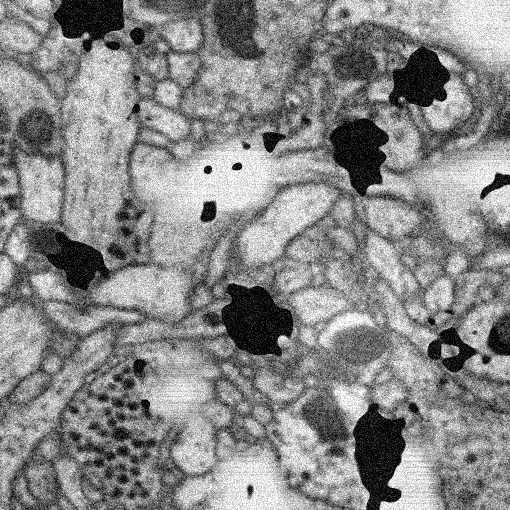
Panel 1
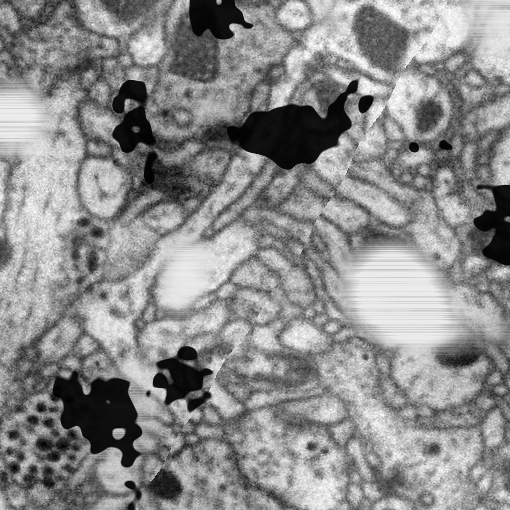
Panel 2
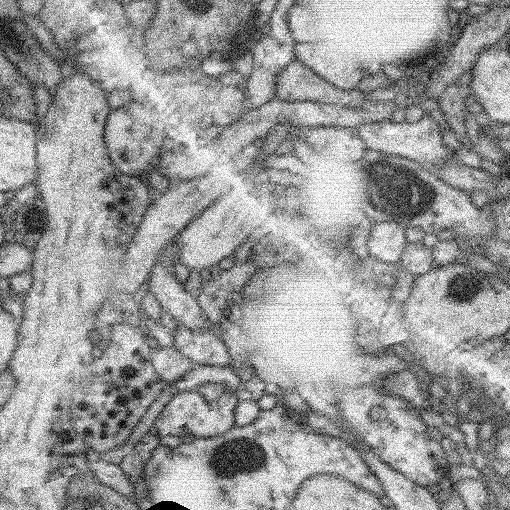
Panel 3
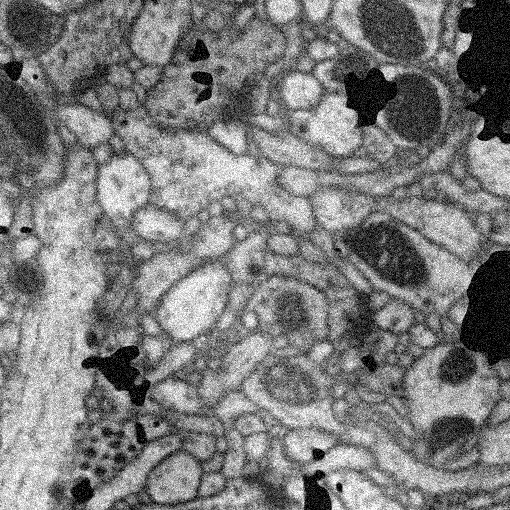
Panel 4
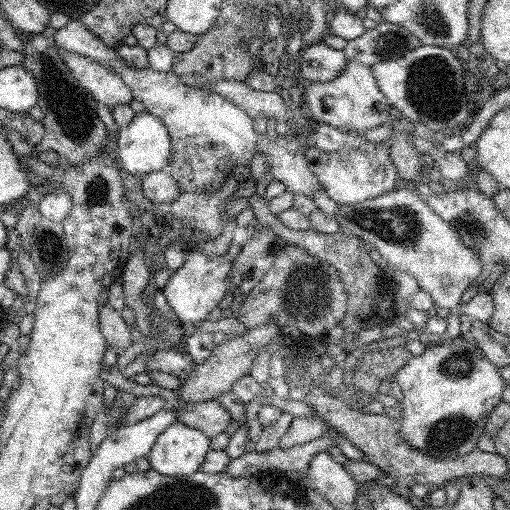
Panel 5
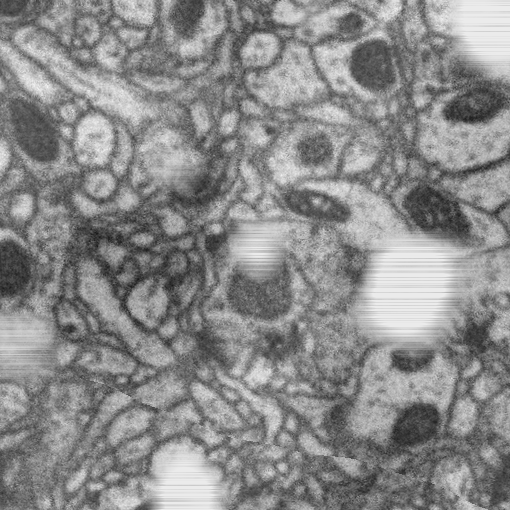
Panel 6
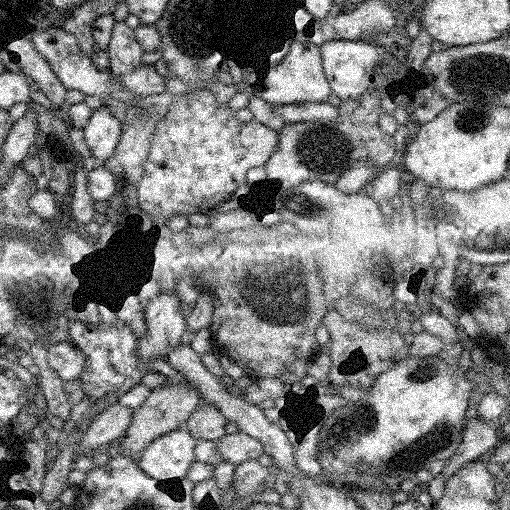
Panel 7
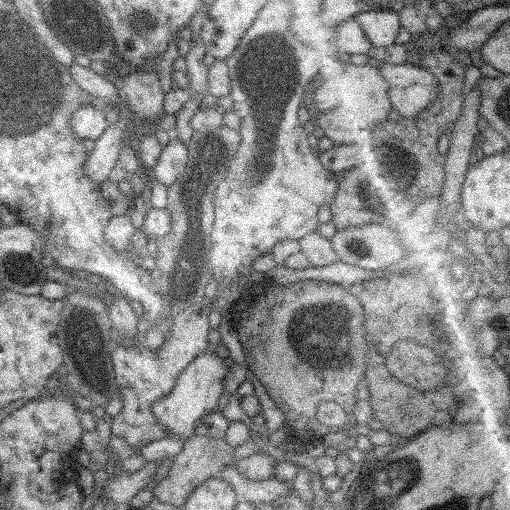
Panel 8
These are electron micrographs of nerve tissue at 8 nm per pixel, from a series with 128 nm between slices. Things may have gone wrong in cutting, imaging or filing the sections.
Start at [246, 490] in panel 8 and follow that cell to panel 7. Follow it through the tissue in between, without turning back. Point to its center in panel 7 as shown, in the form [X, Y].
[236, 449]

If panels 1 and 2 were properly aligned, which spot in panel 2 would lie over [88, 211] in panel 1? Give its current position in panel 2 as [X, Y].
[37, 223]

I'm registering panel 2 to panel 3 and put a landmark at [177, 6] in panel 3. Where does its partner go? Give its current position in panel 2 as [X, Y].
[175, 73]

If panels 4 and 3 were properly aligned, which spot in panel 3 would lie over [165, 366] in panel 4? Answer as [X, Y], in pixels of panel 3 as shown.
[173, 307]

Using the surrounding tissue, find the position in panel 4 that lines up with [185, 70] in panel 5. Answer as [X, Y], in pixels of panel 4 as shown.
[155, 100]

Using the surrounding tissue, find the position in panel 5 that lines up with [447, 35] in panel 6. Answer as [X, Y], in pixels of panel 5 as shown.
[500, 55]

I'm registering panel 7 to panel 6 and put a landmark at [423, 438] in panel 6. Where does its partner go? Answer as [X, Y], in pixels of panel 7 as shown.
[444, 445]

